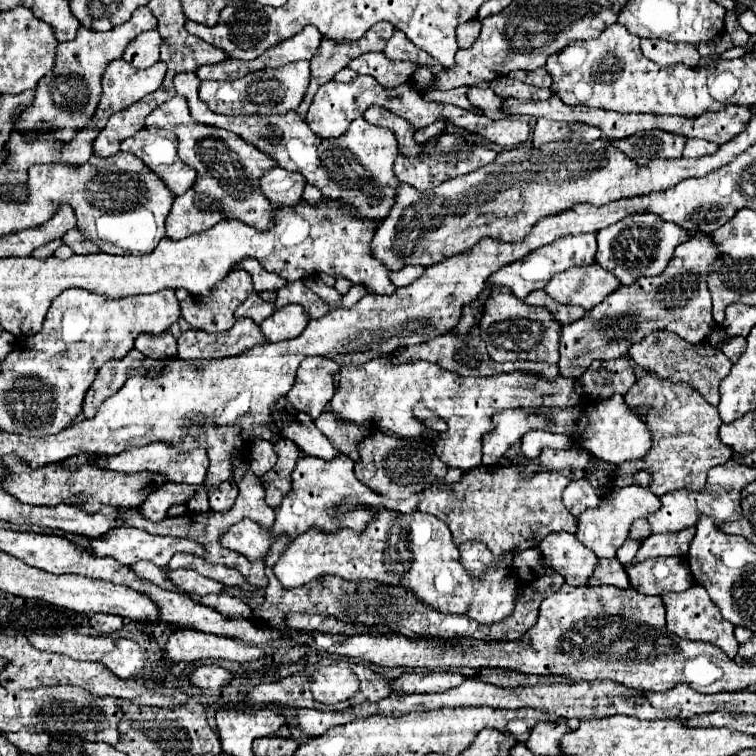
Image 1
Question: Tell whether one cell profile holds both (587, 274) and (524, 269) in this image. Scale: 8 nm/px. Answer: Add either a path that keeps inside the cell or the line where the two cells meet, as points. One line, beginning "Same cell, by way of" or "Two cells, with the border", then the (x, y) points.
Two cells, with the border (544, 290), (544, 287), (546, 287), (548, 281), (554, 275), (572, 267), (592, 264), (596, 261)

